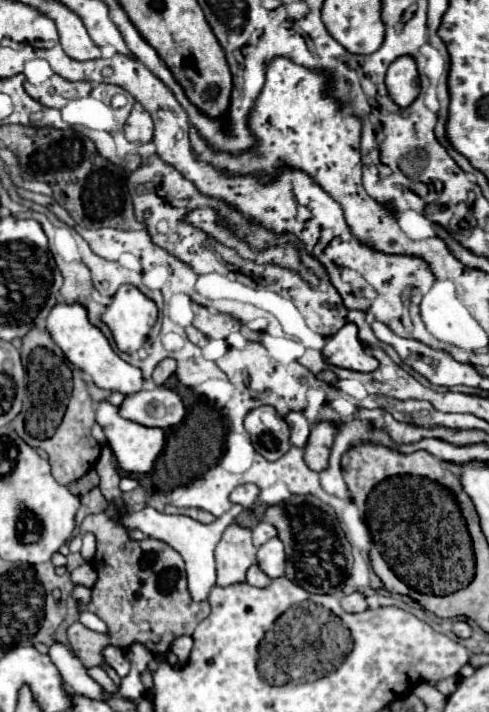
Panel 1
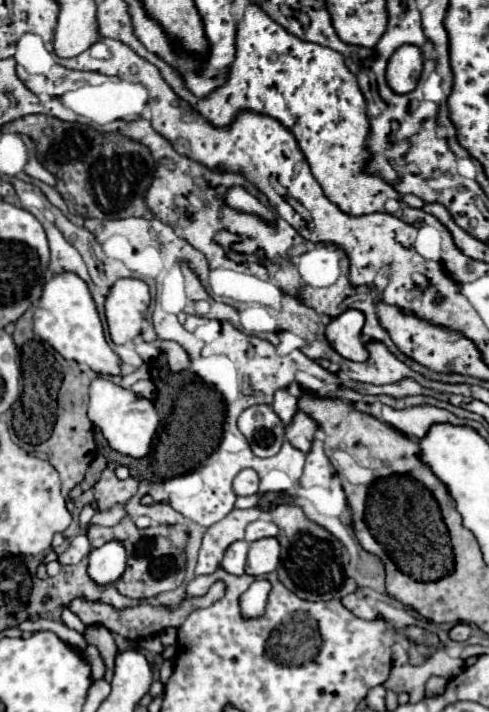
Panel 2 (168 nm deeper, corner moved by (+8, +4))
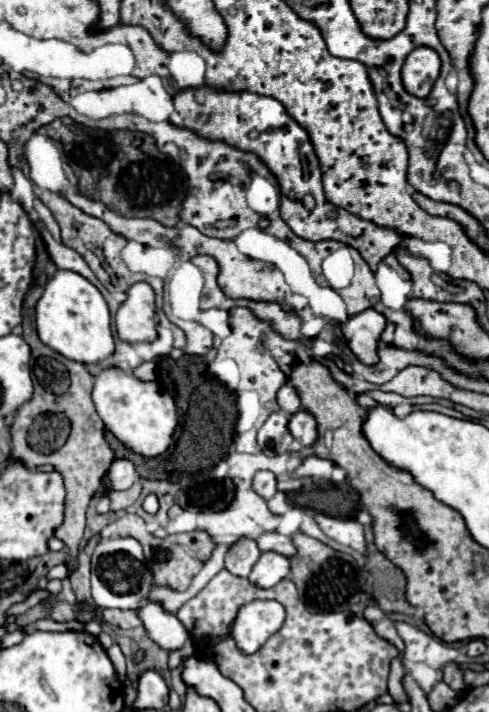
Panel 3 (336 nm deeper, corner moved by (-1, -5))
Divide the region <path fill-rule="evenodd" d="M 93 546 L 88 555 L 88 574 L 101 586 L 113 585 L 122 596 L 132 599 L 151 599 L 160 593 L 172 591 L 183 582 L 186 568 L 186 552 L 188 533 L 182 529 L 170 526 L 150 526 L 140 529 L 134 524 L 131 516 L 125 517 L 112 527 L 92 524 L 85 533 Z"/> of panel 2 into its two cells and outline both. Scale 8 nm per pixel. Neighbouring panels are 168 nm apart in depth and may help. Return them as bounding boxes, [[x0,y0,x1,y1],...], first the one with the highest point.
[[85,516,188,599],[87,541,127,586]]

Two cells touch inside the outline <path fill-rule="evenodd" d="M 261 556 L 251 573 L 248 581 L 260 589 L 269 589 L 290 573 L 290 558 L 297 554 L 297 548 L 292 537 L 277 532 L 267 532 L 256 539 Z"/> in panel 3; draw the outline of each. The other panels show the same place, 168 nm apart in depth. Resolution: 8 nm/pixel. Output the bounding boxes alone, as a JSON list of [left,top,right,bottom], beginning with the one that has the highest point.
[[256,532,297,558],[248,551,290,589]]

